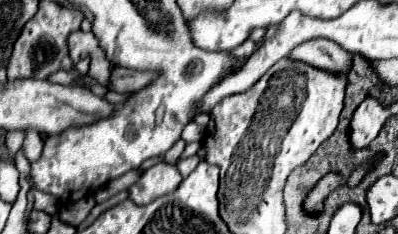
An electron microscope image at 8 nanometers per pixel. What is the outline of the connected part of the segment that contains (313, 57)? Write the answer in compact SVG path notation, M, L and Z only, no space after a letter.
M311 39L299 47L295 47L289 55L295 61L303 61L313 65L315 69L345 75L353 65L353 53L345 51L337 43L329 39Z

